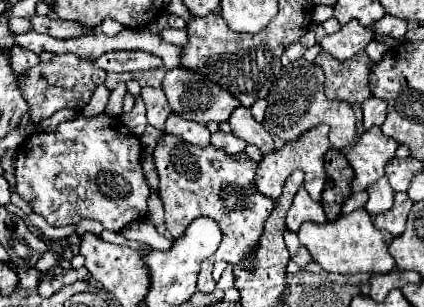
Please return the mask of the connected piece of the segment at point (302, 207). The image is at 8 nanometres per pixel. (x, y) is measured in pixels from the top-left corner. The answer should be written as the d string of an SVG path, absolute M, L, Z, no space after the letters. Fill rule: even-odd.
M301 188L291 204L291 210L287 212L287 228L291 232L299 232L299 226L303 222L317 222L317 224L325 224L327 216L323 212L323 206L315 200L311 200L311 196L307 194L305 188Z

